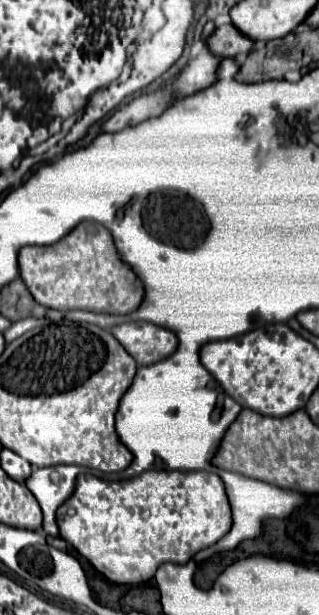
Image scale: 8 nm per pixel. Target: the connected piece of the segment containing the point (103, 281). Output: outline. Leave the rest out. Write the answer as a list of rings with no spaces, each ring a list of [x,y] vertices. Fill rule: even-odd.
[[[79,223],[67,237],[47,247],[23,247],[19,251],[19,275],[37,303],[57,311],[97,311],[127,315],[143,301],[143,283],[119,259],[111,233],[95,223]]]

